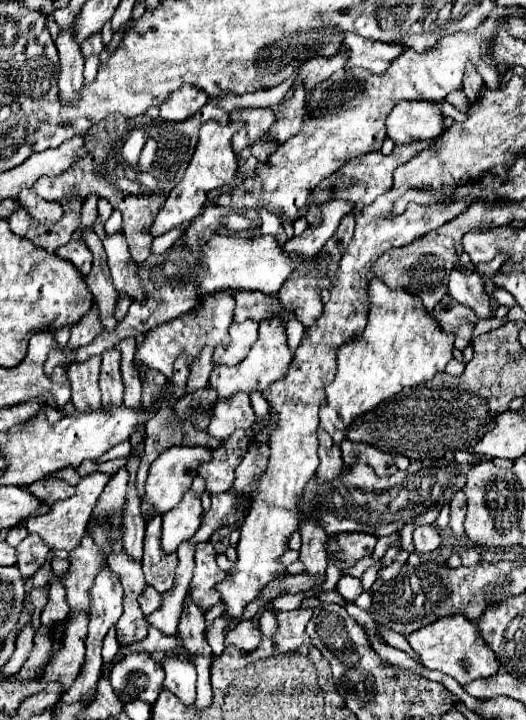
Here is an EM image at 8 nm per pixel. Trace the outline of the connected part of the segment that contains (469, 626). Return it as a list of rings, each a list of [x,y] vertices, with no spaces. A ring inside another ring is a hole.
[[[461,614],[441,618],[439,622],[431,624],[431,626],[415,630],[413,634],[407,636],[407,642],[421,656],[421,662],[425,668],[439,670],[439,672],[455,678],[461,686],[465,686],[467,682],[473,682],[477,678],[495,676],[501,670],[501,660],[481,638],[477,624],[473,624],[471,620],[467,620]]]

